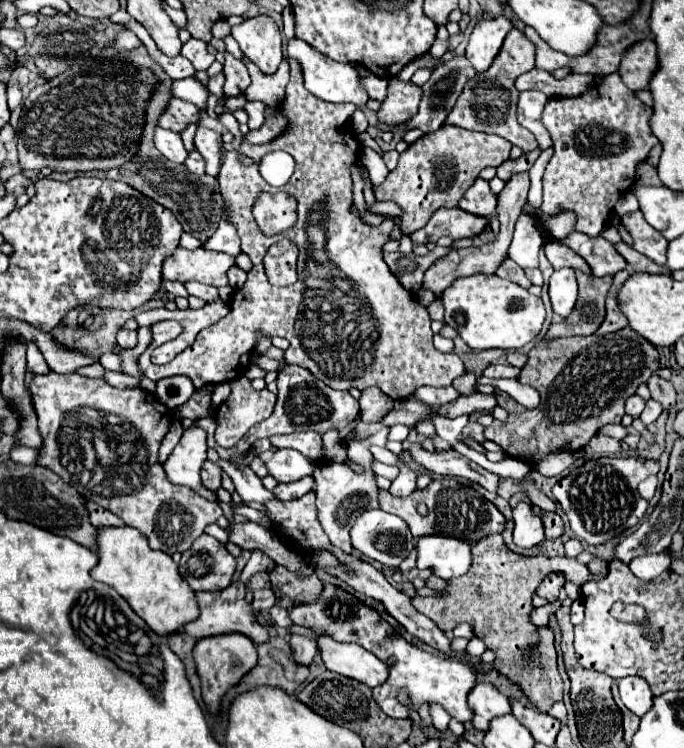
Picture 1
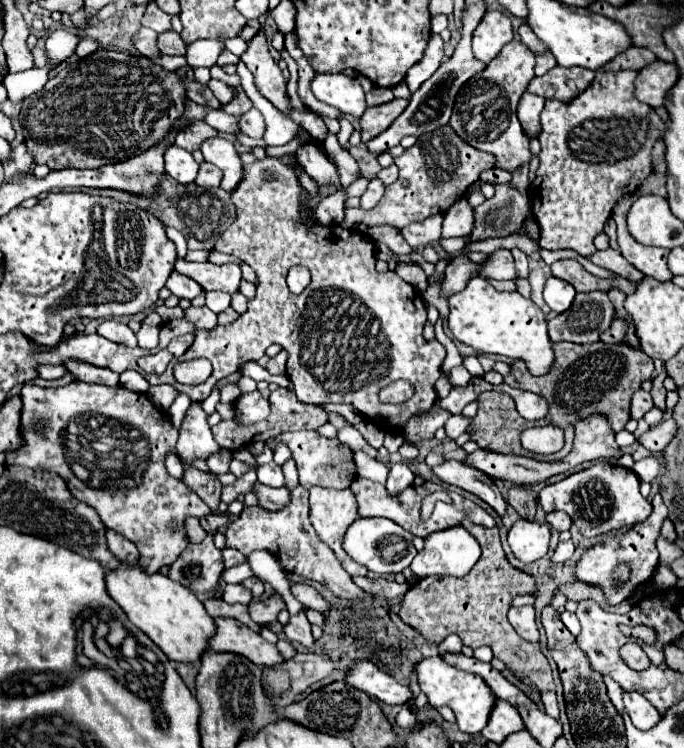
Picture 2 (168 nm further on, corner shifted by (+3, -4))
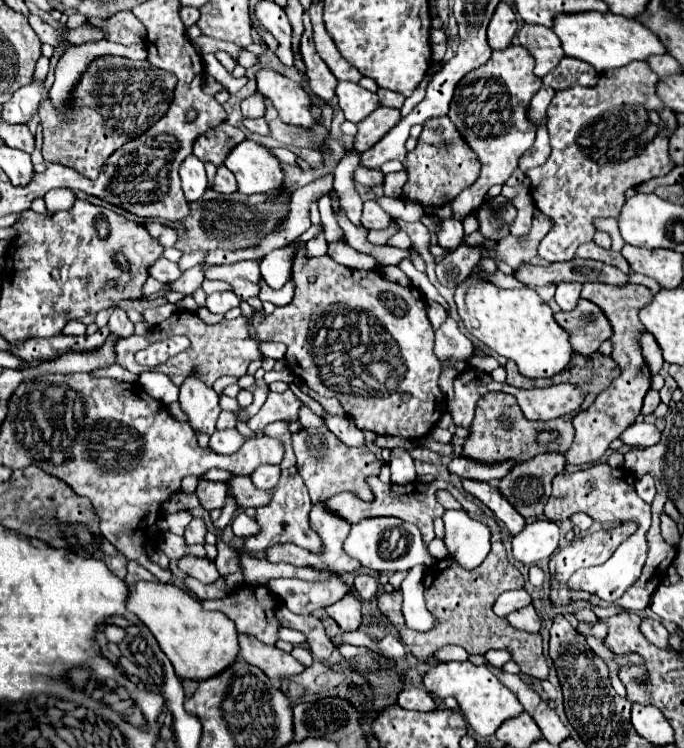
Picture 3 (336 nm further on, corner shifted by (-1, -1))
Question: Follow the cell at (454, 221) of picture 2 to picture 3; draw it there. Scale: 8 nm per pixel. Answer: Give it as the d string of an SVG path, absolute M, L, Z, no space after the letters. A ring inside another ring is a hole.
M448 219L448 221L442 221L442 227L440 231L436 233L436 243L442 247L442 249L456 249L460 245L460 239L462 239L462 221L458 219Z

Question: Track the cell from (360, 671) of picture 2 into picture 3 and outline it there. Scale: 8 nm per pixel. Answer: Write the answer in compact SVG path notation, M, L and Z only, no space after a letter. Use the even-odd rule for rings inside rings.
M408 687L400 693L398 697L398 705L402 709L412 709L412 711L420 711L420 713L428 713L428 711L436 711L438 703L436 699L422 687Z

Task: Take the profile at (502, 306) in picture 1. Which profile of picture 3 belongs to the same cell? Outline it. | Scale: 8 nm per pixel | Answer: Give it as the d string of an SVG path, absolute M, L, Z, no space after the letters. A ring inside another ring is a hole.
M476 275L456 287L456 307L466 329L498 355L512 359L524 377L552 377L572 359L568 333L554 321L552 309L530 287L498 289Z

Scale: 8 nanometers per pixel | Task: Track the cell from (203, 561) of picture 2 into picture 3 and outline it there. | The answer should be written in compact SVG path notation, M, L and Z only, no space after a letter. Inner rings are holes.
M182 557L182 559L178 561L178 567L180 567L186 575L190 575L190 577L202 581L202 583L214 583L214 581L220 577L220 575L218 575L218 569L216 569L216 565L214 565L214 561L210 561L210 559Z

